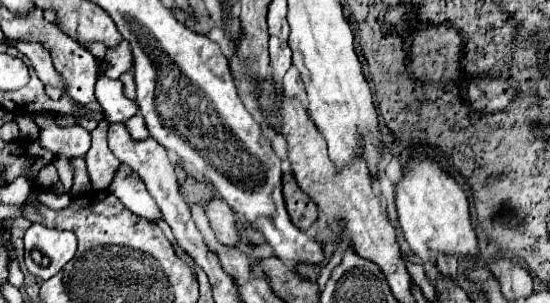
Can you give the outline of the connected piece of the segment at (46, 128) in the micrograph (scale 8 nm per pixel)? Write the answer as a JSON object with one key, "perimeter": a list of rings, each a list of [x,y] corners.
{"perimeter":[[[38,115],[36,117],[38,127],[42,129],[38,135],[38,141],[50,149],[54,155],[62,155],[62,157],[84,157],[90,149],[90,133],[80,127],[58,127],[54,123],[54,117],[50,115]]]}

